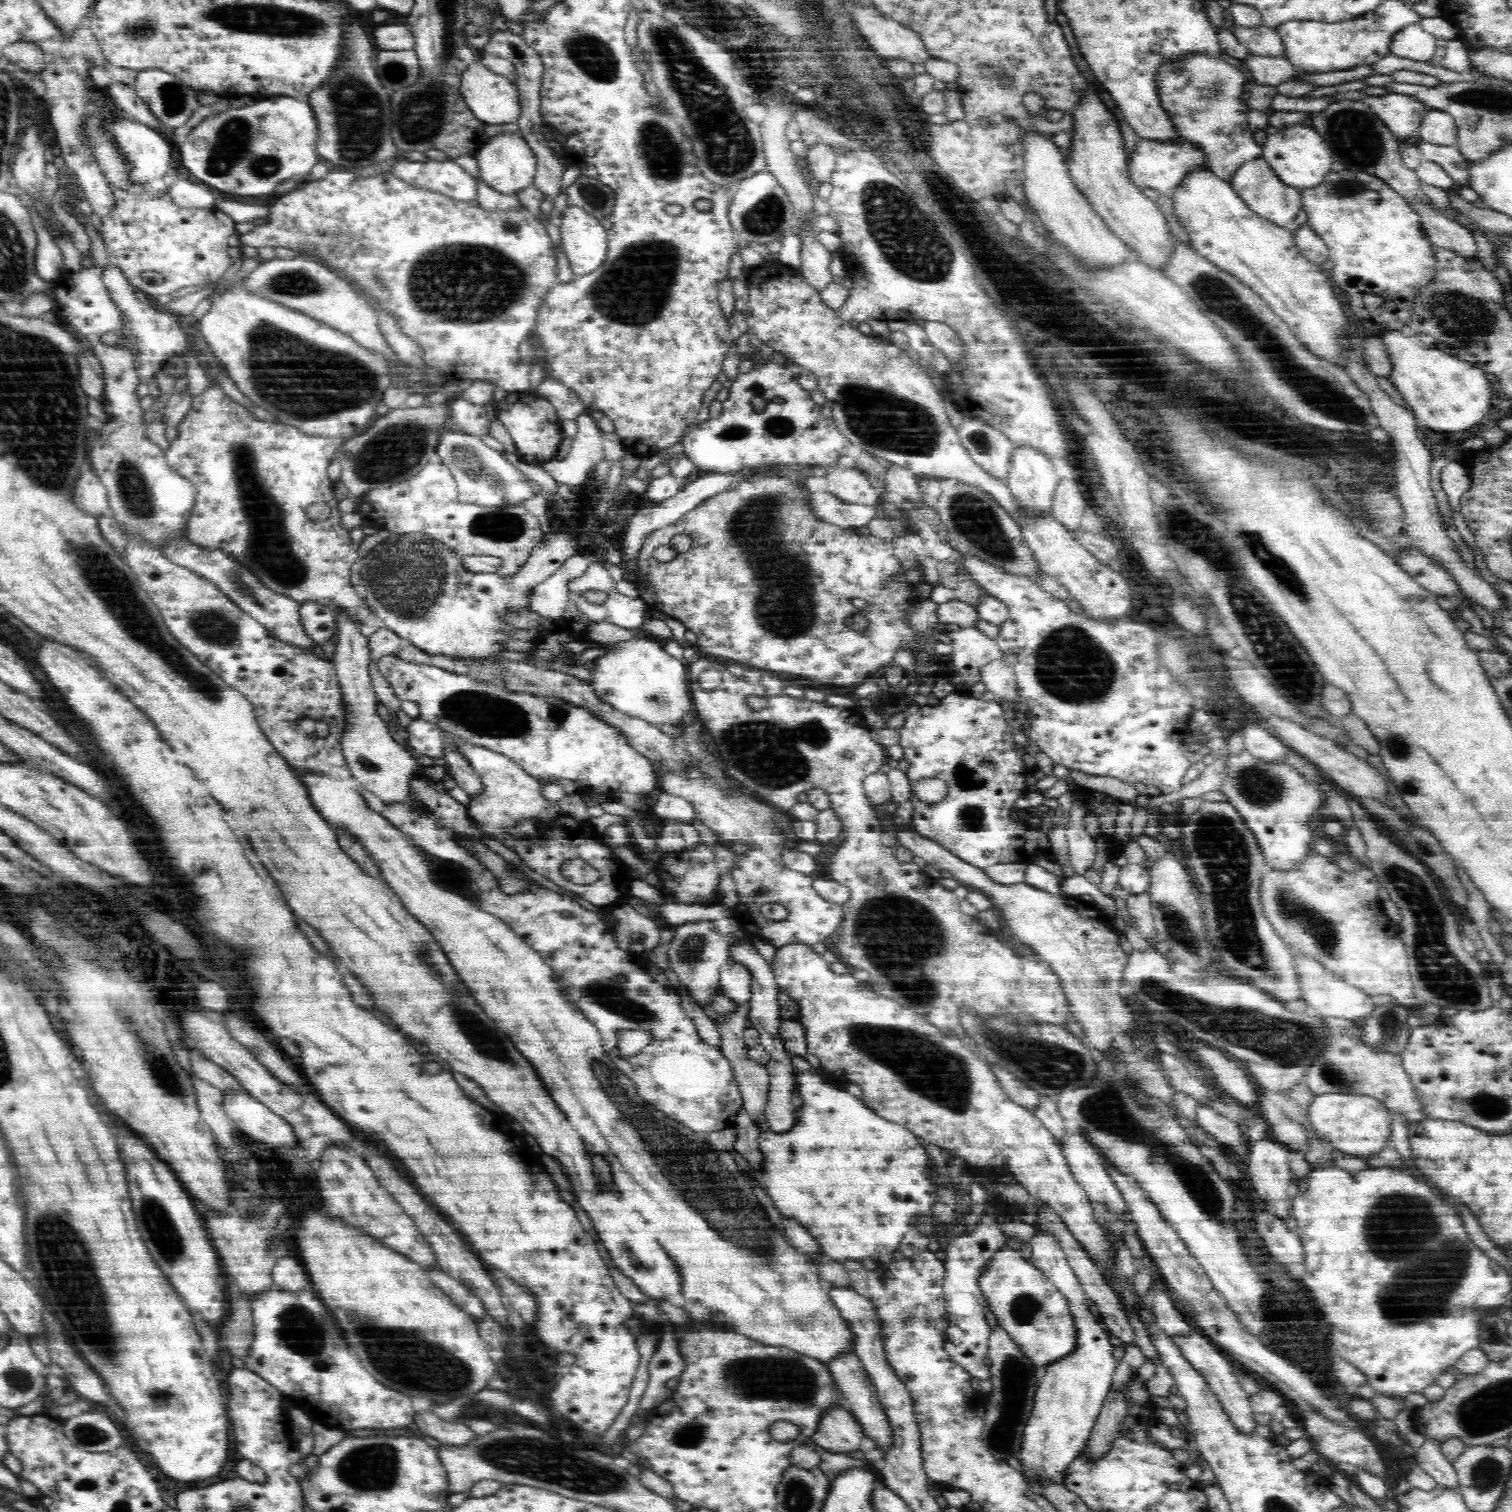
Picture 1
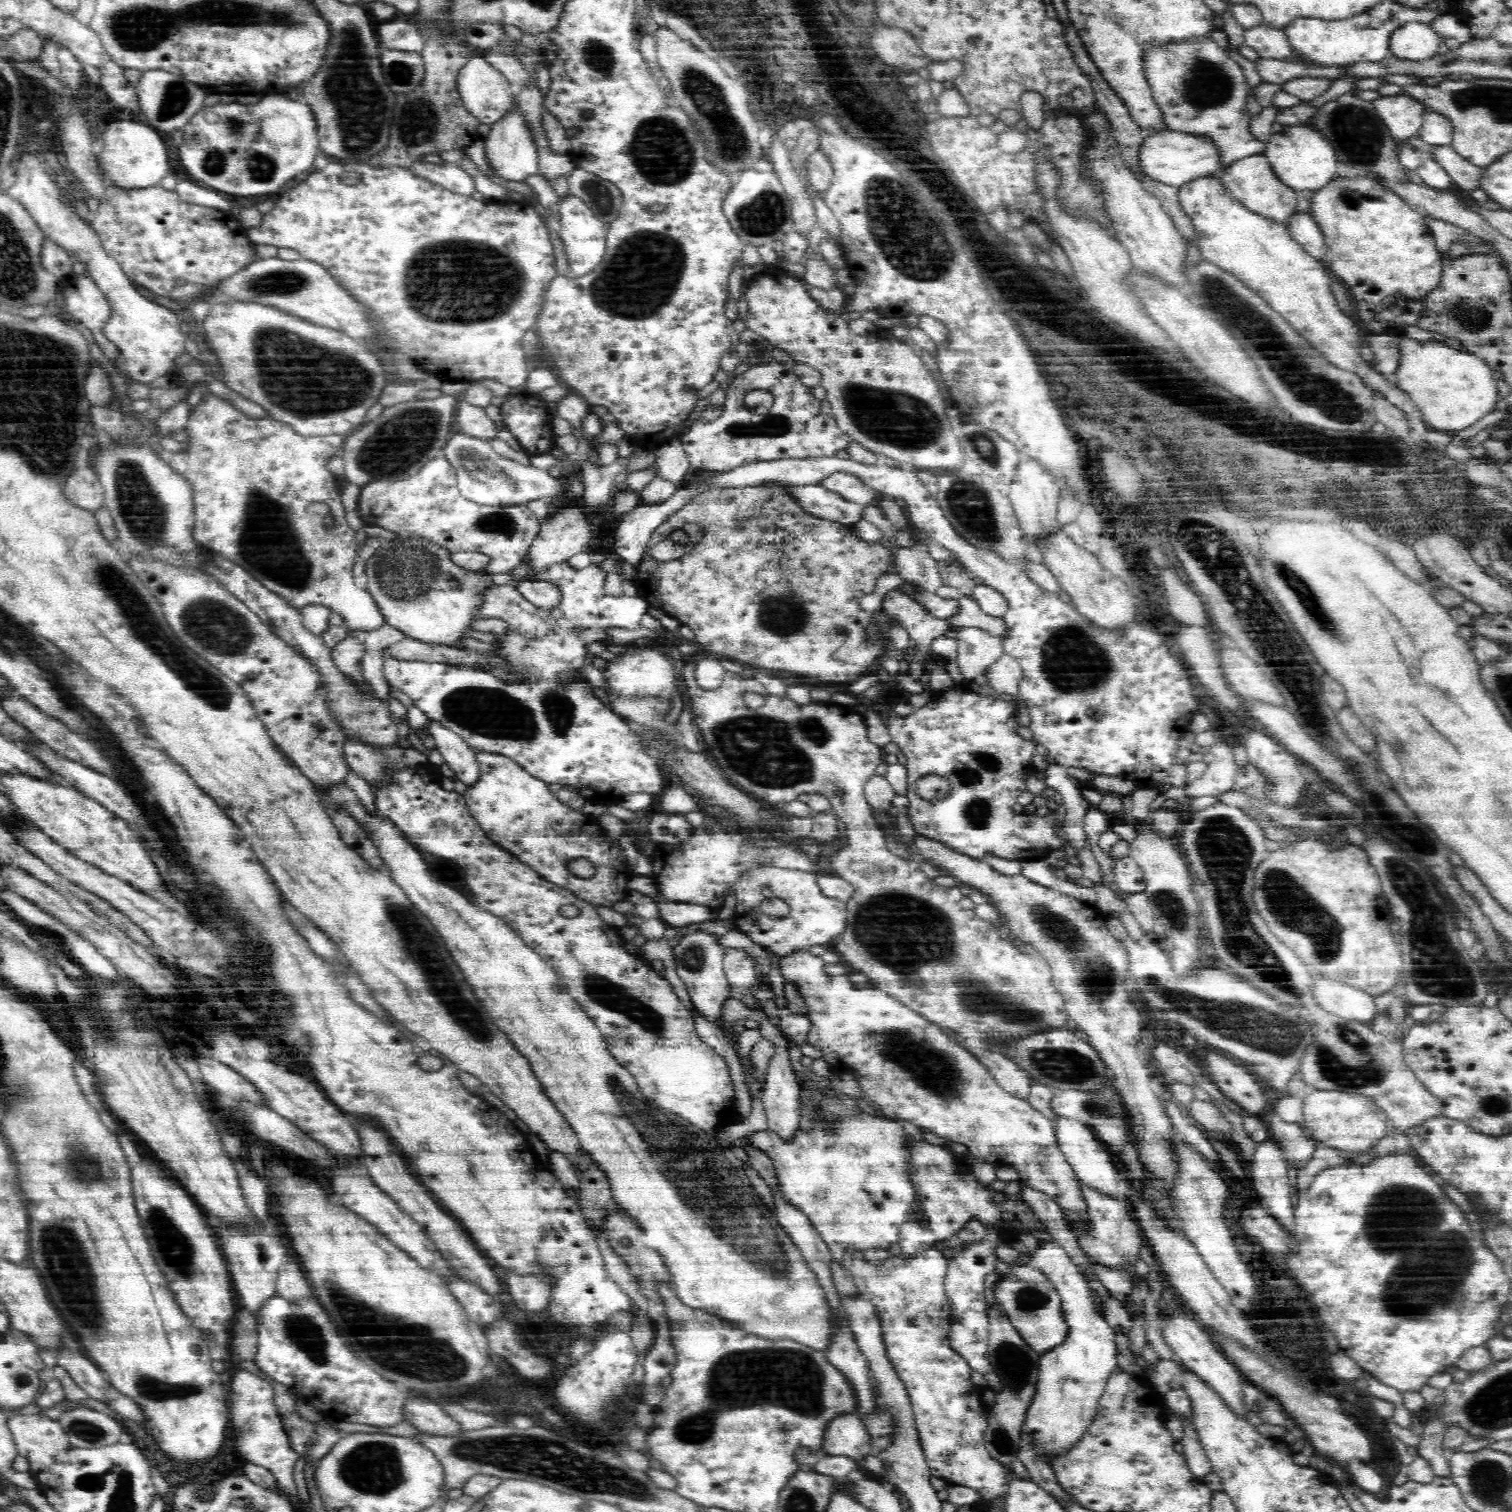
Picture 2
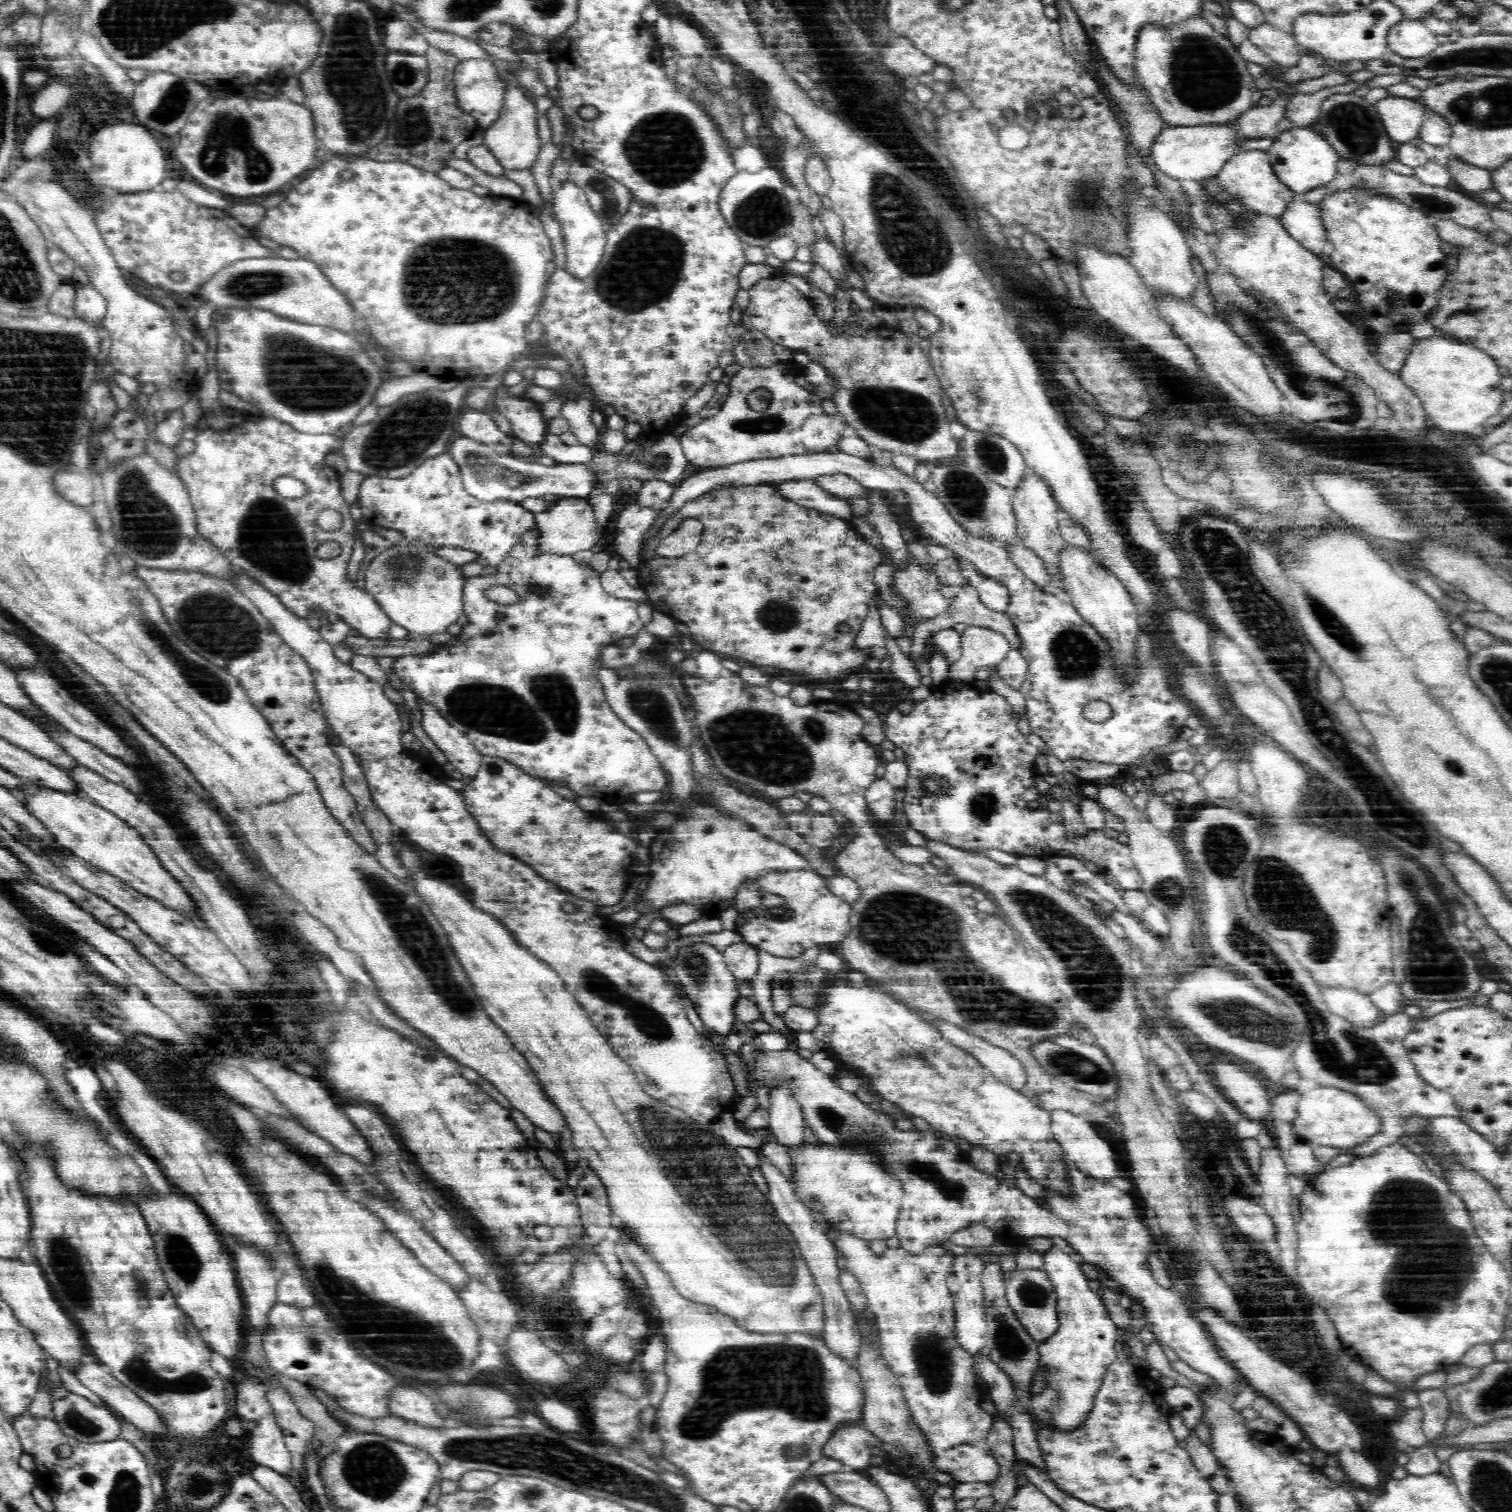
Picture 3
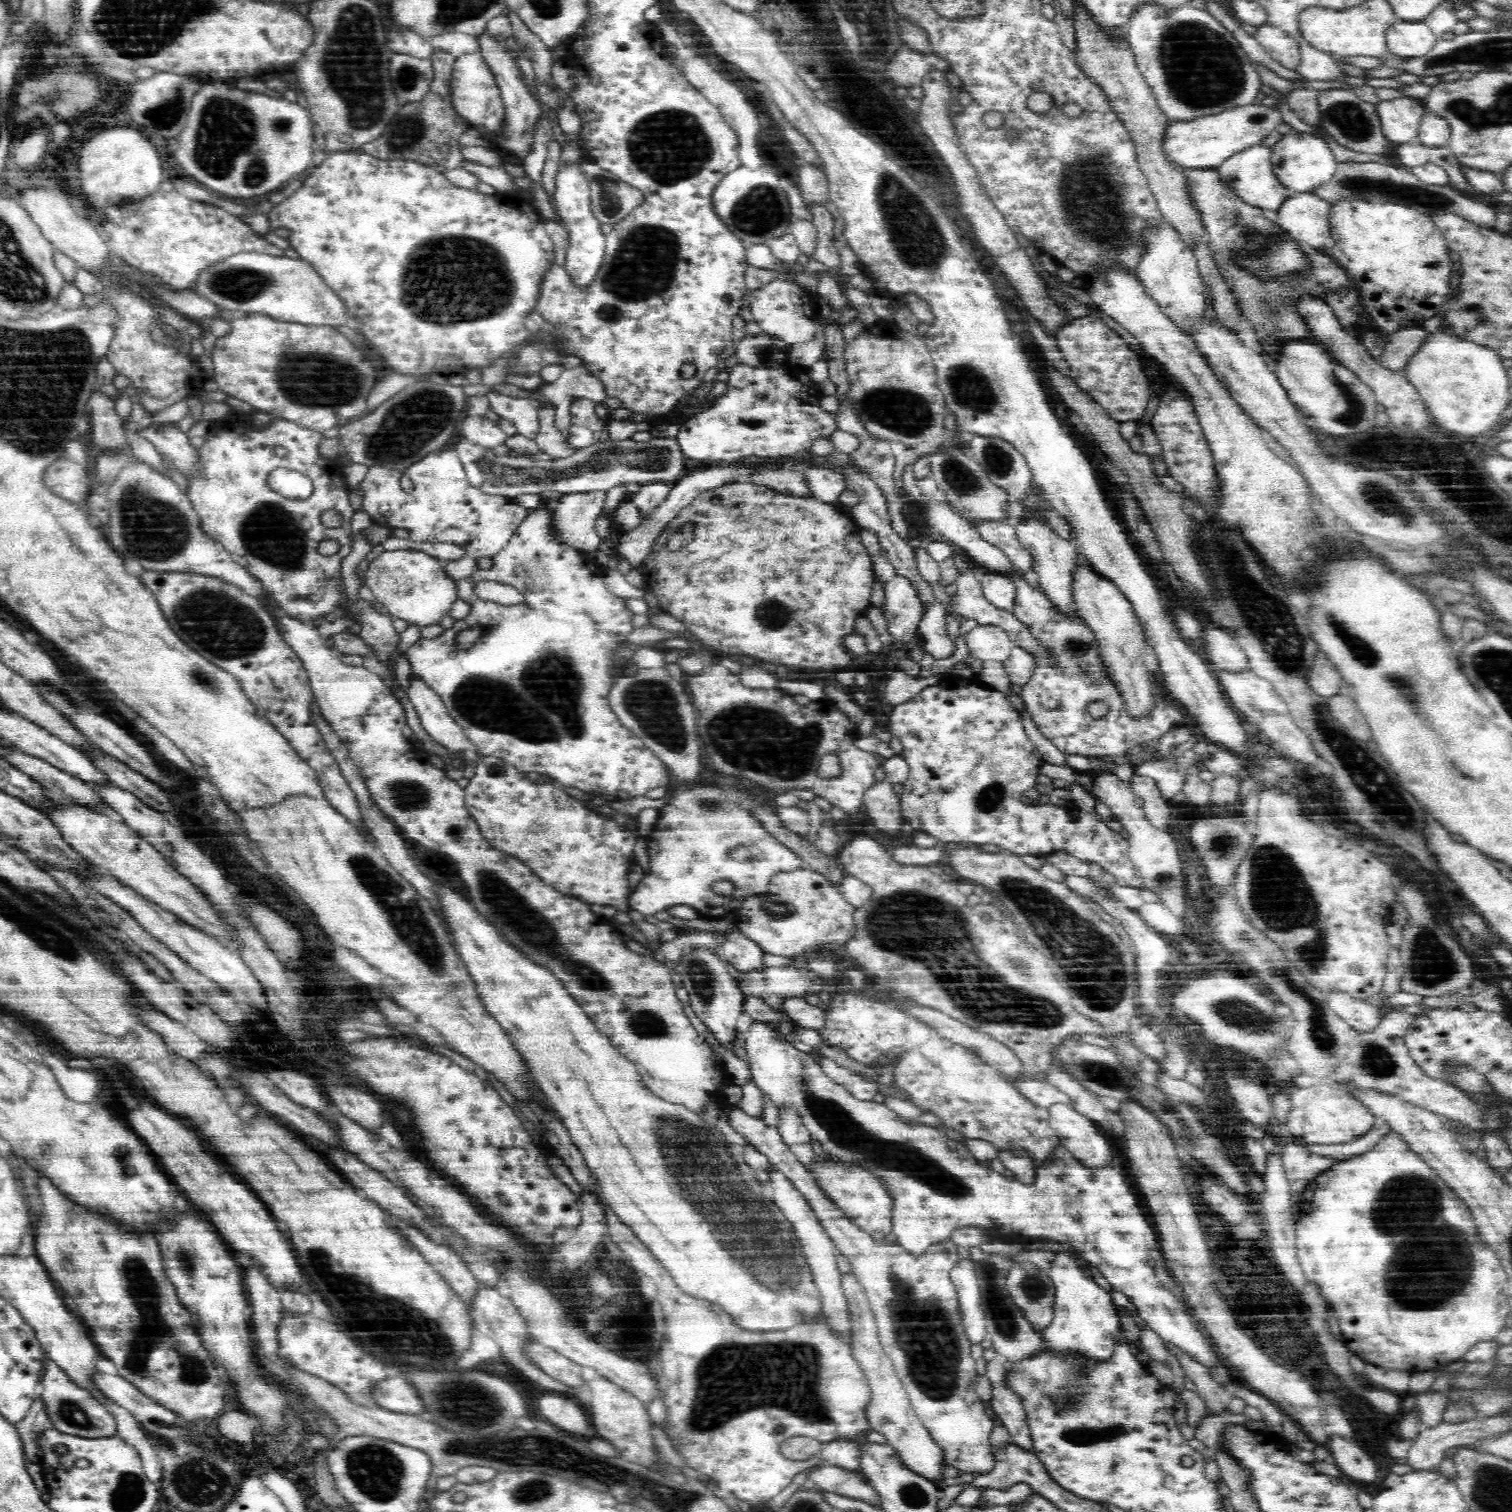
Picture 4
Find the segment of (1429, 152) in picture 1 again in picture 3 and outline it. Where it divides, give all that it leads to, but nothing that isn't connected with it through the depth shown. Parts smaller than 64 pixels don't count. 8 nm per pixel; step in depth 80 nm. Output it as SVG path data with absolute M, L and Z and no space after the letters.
M1452 155L1448 159L1447 169L1454 182L1457 182L1468 193L1478 193L1493 188L1494 177L1492 177L1491 171L1465 163L1456 158L1456 155Z

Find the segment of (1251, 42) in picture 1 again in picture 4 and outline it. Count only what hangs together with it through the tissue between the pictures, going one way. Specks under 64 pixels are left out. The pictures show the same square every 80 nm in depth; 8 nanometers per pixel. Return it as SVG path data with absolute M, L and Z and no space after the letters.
M1275 24L1261 25L1254 37L1268 53L1268 56L1290 70L1296 70L1300 66L1300 62L1303 61L1296 39Z

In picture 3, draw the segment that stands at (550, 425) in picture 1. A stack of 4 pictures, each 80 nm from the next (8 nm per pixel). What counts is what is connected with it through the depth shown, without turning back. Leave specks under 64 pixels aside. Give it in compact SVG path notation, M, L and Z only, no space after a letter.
M494 396L492 404L510 422L512 434L525 443L539 444L546 434L546 419L541 414L541 404L524 396L502 398Z

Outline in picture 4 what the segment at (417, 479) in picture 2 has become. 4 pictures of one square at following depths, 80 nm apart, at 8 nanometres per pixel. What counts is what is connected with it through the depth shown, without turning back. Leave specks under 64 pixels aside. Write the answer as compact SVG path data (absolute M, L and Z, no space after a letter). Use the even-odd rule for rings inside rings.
M455 450L433 451L417 460L405 464L372 464L368 467L364 480L360 483L363 495L363 509L370 515L372 522L389 528L405 528L410 530L411 538L420 540L448 540L464 549L465 555L456 560L448 561L443 569L453 581L468 579L477 570L477 560L490 558L496 554L512 536L516 526L529 514L529 511L519 506L513 498L504 494L484 492L468 480L464 463ZM400 478L410 478L413 490L408 493L400 487Z

